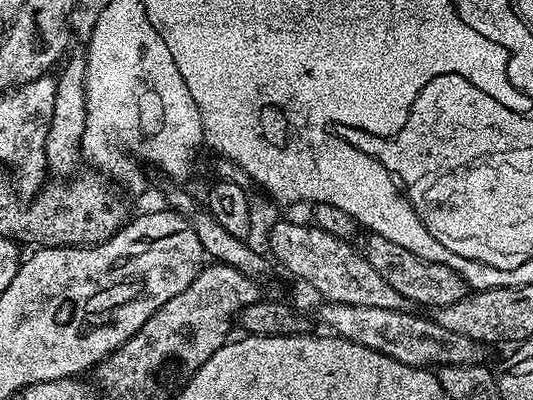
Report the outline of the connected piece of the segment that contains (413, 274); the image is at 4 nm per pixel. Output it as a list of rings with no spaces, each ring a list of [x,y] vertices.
[[[366,232],[359,241],[359,252],[361,256],[375,267],[375,271],[390,285],[395,287],[399,295],[403,295],[406,303],[413,301],[417,305],[433,305],[434,310],[447,307],[451,303],[459,303],[461,299],[469,296],[471,290],[465,280],[451,267],[443,263],[431,263],[411,255],[407,247],[399,247],[399,243],[391,243],[378,233]]]

